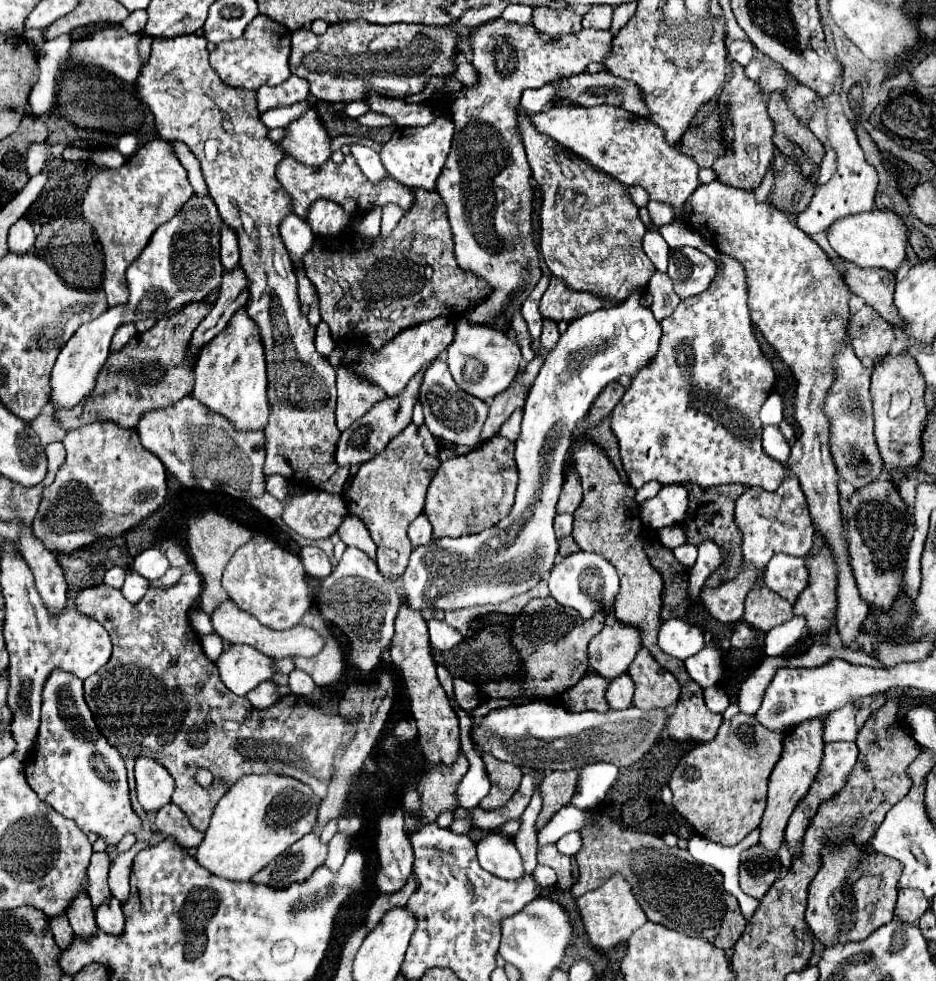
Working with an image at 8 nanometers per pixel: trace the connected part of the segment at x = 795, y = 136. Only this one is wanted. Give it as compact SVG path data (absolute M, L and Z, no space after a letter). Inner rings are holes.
M776 93L770 95L768 115L774 123L774 145L780 149L780 153L794 157L804 177L816 175L824 157L824 145L818 141L818 137L800 125L798 117L788 109L782 97L776 97Z

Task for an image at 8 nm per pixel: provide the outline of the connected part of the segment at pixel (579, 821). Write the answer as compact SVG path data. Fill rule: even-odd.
M566 805L537 834L537 841L539 845L548 844L550 841L558 841L564 833L582 831L584 827L592 827L592 825L594 825L594 811L580 811L574 805Z

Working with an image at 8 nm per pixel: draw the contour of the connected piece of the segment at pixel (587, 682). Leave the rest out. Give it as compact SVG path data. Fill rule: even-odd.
M586 673L574 687L562 693L564 709L570 713L582 711L608 711L608 703L604 701L604 689L610 681L596 677L596 673Z

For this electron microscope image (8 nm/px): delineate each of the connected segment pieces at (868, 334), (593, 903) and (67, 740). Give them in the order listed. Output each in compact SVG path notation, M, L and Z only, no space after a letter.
M866 305L850 317L848 337L856 357L860 361L868 361L868 365L874 367L890 351L894 331L888 321L884 321L874 309L868 309Z
M618 873L613 874L604 887L580 897L580 919L590 939L590 945L600 951L610 951L620 941L628 941L630 935L648 921L644 909L632 895L630 883L624 881L624 877Z
M54 669L44 685L40 729L30 759L26 761L26 781L44 803L54 807L60 815L76 821L76 825L84 833L96 833L98 837L104 837L108 845L116 845L126 833L140 831L140 819L132 811L128 797L124 759L116 749L112 749L112 745L108 745L108 741L104 741L104 735L98 731L92 713L84 701L82 679L76 679L64 669Z

